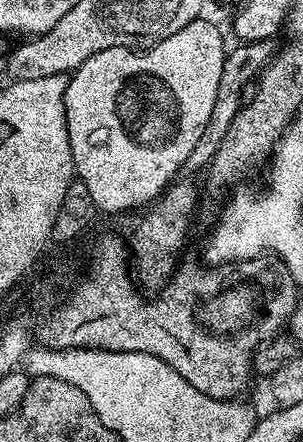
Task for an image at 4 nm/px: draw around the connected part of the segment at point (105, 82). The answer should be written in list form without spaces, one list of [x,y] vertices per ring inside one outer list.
[[[206,19],[195,20],[175,35],[171,35],[163,42],[157,43],[150,49],[136,51],[125,47],[111,47],[99,51],[91,58],[81,63],[79,69],[67,78],[67,90],[63,96],[65,103],[65,119],[69,131],[69,147],[73,151],[75,175],[78,180],[89,187],[89,195],[93,195],[96,210],[107,213],[123,213],[126,209],[139,209],[150,206],[160,193],[180,176],[185,159],[189,159],[189,151],[193,151],[193,143],[201,139],[201,131],[205,131],[205,123],[209,123],[209,114],[213,112],[213,103],[217,100],[217,83],[221,80],[221,63],[225,52],[223,37],[219,29]]]

